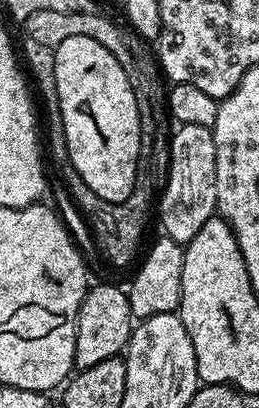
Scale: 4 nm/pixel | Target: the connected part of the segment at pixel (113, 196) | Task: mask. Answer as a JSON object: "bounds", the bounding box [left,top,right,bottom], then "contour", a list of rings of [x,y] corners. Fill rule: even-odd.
{"bounds":[54,35,140,204],"contour":[[[85,35],[71,36],[55,48],[54,77],[57,79],[58,103],[72,166],[82,175],[82,183],[102,199],[118,204],[132,194],[140,158],[140,112],[130,91],[128,72],[114,55]]]}

